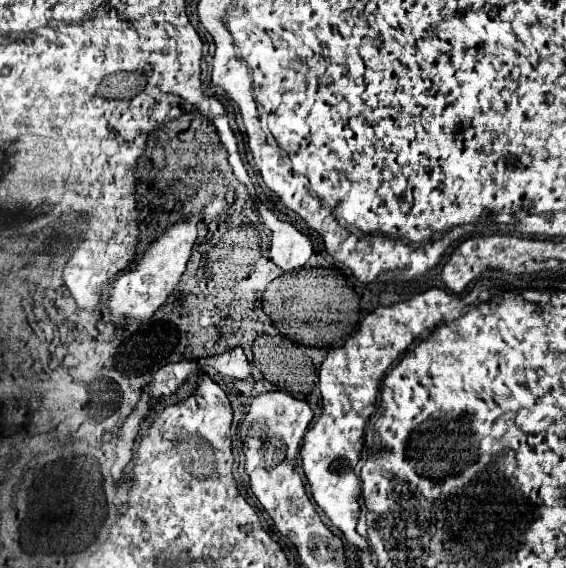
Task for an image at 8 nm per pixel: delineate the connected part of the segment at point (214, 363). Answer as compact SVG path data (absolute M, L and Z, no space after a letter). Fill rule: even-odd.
M232 348L224 354L208 356L204 362L210 364L212 368L216 368L224 376L232 376L232 378L240 378L240 380L250 376L250 364L248 364L248 358L242 348Z

